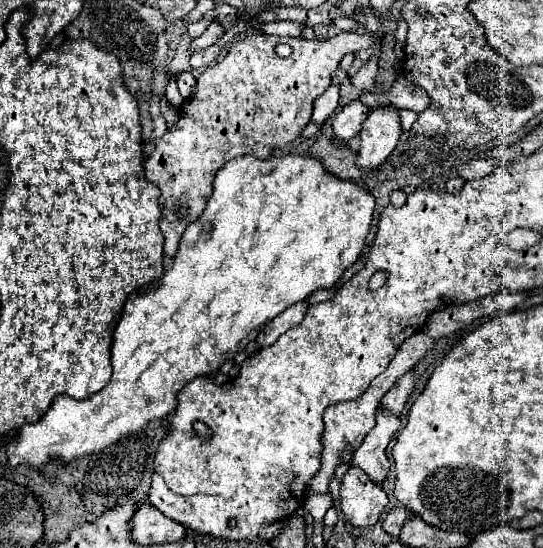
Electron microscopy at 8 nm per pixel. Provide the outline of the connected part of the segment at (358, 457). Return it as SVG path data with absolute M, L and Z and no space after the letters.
M378 407L376 427L366 435L366 439L354 453L352 465L358 465L360 469L364 469L376 483L382 483L388 473L390 463L386 457L386 447L392 441L392 437L396 435L396 431L400 429L400 425L402 423L398 417L394 417L386 409Z

